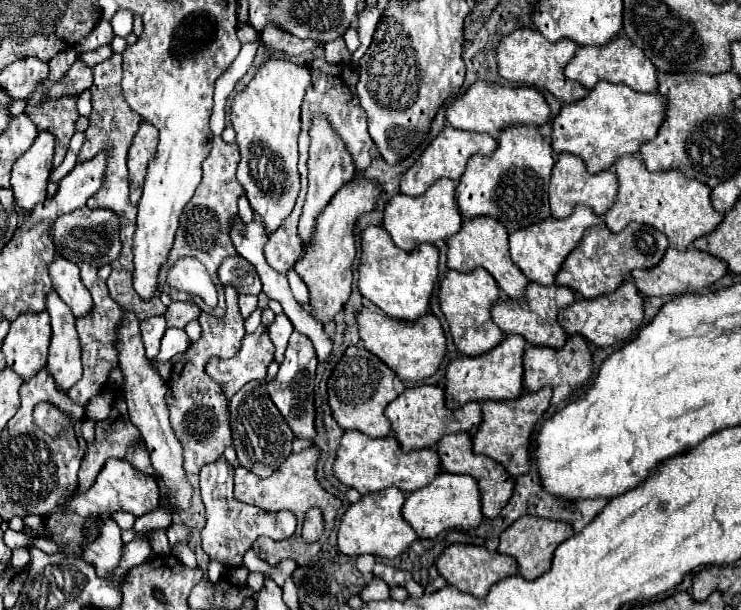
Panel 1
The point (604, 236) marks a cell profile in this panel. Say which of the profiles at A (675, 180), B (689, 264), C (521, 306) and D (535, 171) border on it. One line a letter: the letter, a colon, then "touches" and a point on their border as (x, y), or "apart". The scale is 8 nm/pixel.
A: touches (640, 223)
B: touches (651, 267)
C: touches (568, 287)
D: apart

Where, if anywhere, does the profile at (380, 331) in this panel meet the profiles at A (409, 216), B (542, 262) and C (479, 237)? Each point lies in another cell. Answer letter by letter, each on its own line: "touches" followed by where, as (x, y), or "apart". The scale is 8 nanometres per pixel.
A: apart
B: apart
C: apart

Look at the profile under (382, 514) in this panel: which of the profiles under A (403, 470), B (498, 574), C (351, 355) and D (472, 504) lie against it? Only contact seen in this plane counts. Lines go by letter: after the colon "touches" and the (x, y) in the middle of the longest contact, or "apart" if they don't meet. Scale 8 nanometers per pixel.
A: touches (385, 489)
B: apart
C: apart
D: touches (406, 520)

